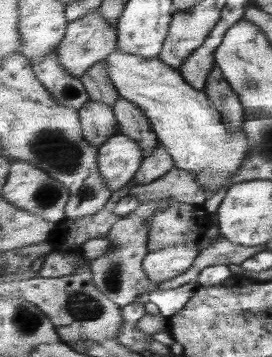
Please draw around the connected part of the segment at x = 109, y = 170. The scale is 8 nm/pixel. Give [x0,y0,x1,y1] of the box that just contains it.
[100,131,145,192]

